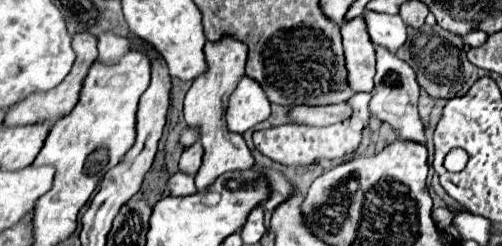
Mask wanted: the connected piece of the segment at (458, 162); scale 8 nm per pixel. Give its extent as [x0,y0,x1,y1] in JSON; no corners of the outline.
[444,148,468,172]

